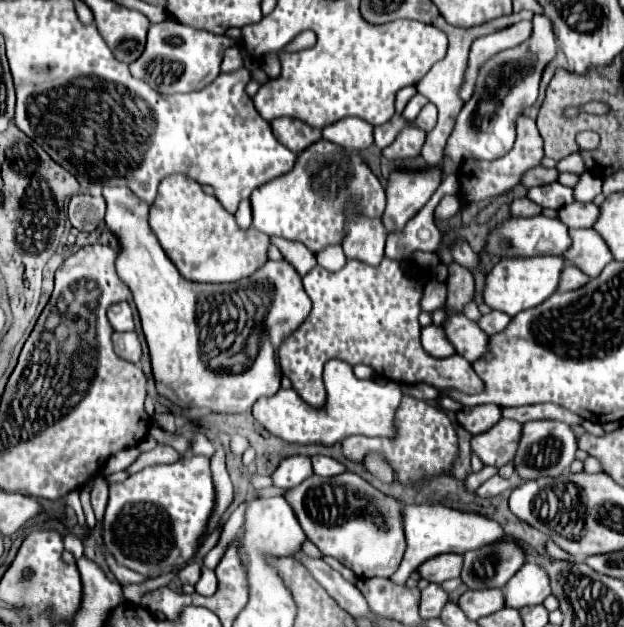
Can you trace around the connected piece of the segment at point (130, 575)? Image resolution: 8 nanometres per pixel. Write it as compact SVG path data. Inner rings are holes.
M104 550L104 554L106 557L107 564L111 573L115 576L116 581L121 585L128 585L128 584L138 584L142 583L143 581L147 580L147 577L129 570L124 566L121 566L116 562L114 557Z

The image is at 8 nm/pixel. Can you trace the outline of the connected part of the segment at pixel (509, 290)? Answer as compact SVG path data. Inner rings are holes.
M535 256L535 258L505 258L499 260L491 272L485 276L485 290L483 290L483 302L491 310L505 312L509 316L515 316L527 308L539 306L545 302L559 284L559 274L563 270L563 258L561 256Z

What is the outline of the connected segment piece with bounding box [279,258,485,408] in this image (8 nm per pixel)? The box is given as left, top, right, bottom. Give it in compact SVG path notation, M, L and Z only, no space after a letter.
M383 258L377 268L365 266L359 260L347 260L339 272L327 272L321 266L315 266L303 276L303 284L313 302L313 310L281 344L279 364L283 374L293 382L293 390L307 404L315 408L325 404L321 372L331 358L341 358L353 366L371 366L379 376L403 384L427 382L439 392L445 388L457 388L465 394L483 392L483 380L463 356L433 358L421 348L421 326L417 316L421 314L419 300L423 288L417 282L415 268L405 272L399 262L389 258Z

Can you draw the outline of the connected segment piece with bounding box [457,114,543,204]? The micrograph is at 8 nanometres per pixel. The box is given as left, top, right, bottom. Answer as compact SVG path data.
M519 116L517 118L517 140L513 150L507 156L501 156L497 160L465 160L461 168L457 170L457 180L459 180L459 196L465 204L487 200L491 196L499 196L507 190L511 190L515 184L519 184L521 176L533 168L539 166L543 158L543 138L535 126L533 118Z

